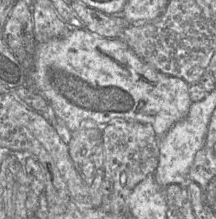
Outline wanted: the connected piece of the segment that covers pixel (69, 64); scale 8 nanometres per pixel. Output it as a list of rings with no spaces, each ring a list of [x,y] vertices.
[[[71,28],[62,37],[37,43],[33,57],[32,83],[34,89],[47,100],[61,126],[61,135],[68,142],[70,135],[84,123],[106,125],[119,120],[149,124],[156,136],[161,138],[187,116],[192,104],[188,93],[190,85],[183,79],[163,74],[145,63],[123,40],[97,36],[85,28]]]

